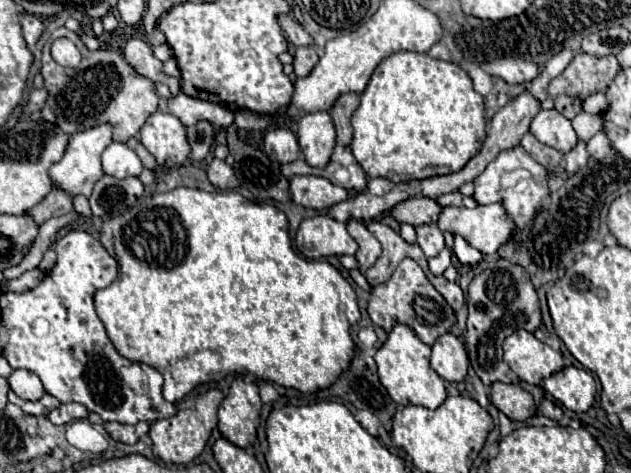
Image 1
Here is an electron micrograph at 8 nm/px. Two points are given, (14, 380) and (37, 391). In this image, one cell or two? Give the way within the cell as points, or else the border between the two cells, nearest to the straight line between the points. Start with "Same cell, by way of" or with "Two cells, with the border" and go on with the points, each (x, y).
Same cell, by way of (26, 384)

